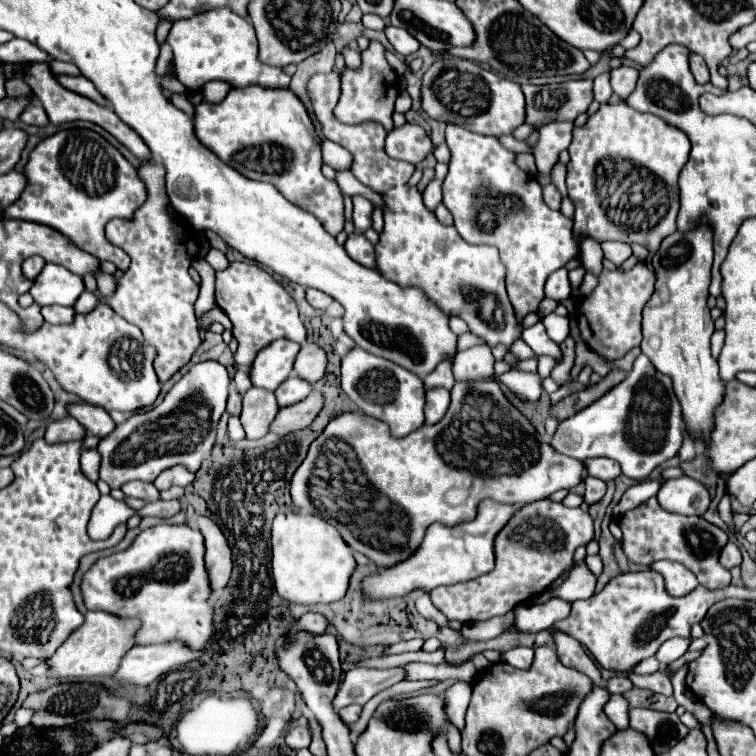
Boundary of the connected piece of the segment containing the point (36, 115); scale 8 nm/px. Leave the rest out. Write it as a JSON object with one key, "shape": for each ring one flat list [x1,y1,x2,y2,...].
{"shape":[[35,102,27,110,23,110,23,114,19,116,19,120,25,122,25,124,33,124,33,126,47,126,49,124,47,114,45,114,45,110,43,110,43,106,39,102]]}

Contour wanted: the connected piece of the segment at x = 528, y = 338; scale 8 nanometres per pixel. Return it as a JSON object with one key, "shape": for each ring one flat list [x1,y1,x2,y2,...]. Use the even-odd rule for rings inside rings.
{"shape":[[539,320,535,326,525,328,521,338,529,344,529,348,531,348,537,356,551,356,551,358,555,358,557,362,563,360,561,346,547,336,547,330,545,330,545,326,543,326,541,320]]}

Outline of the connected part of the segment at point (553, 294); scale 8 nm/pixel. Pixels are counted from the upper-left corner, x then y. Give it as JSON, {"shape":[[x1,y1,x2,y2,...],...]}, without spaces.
{"shape":[[559,268,557,272,553,272,547,278,547,282,545,282,545,296,561,302,561,300,567,300,569,294,571,294,571,288,569,288,569,280,567,280,567,270]]}

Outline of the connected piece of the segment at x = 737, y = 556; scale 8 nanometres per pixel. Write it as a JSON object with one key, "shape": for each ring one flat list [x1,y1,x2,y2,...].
{"shape":[[727,542,725,548,721,550,719,564,721,564,723,568,727,568,727,570,739,566,739,564,741,564,741,550,739,550,739,546,733,544,733,542]]}

